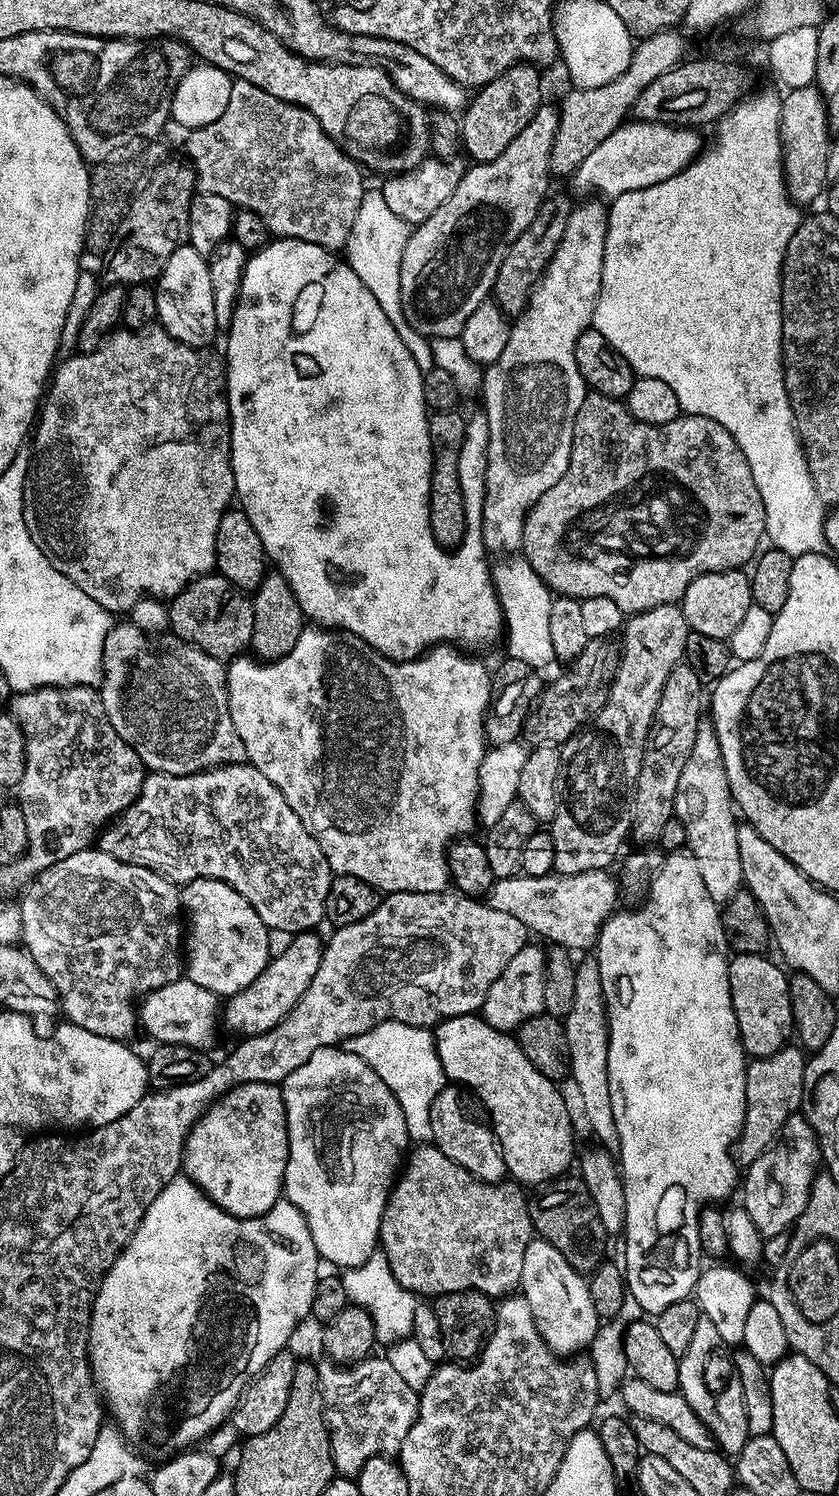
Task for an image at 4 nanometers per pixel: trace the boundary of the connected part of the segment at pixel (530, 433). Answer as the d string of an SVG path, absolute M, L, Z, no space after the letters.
M579 204L573 207L566 234L554 250L554 258L546 266L543 276L528 298L528 304L510 327L506 350L482 372L482 393L490 434L488 461L484 475L484 521L482 536L489 553L512 552L524 542L524 520L528 512L566 474L570 466L570 450L574 438L574 418L586 395L584 378L575 364L574 348L579 335L592 323L596 299L602 282L602 262L606 250L608 208L600 204Z

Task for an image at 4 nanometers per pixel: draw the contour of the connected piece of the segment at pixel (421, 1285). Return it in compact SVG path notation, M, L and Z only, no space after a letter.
M417 1143L407 1153L380 1223L378 1244L390 1262L394 1278L420 1298L435 1298L454 1291L478 1291L491 1298L515 1293L520 1288L526 1248L534 1238L530 1200L524 1192L515 1182L482 1182L458 1166L458 1162L446 1158L435 1144Z

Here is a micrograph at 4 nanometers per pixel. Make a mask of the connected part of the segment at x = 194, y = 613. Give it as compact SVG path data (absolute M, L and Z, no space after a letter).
M219 574L196 577L168 604L168 628L171 635L193 644L198 650L221 662L231 661L251 645L254 634L254 610L249 593L234 586Z

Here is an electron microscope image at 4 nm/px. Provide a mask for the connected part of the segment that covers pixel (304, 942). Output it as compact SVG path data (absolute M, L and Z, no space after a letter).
M312 930L295 933L286 951L271 957L262 974L258 974L250 986L227 997L226 1020L228 1016L230 1027L241 1028L244 1036L261 1036L299 1002L300 996L306 994L310 982L314 982L317 964L322 962L324 944L316 941L316 934Z

